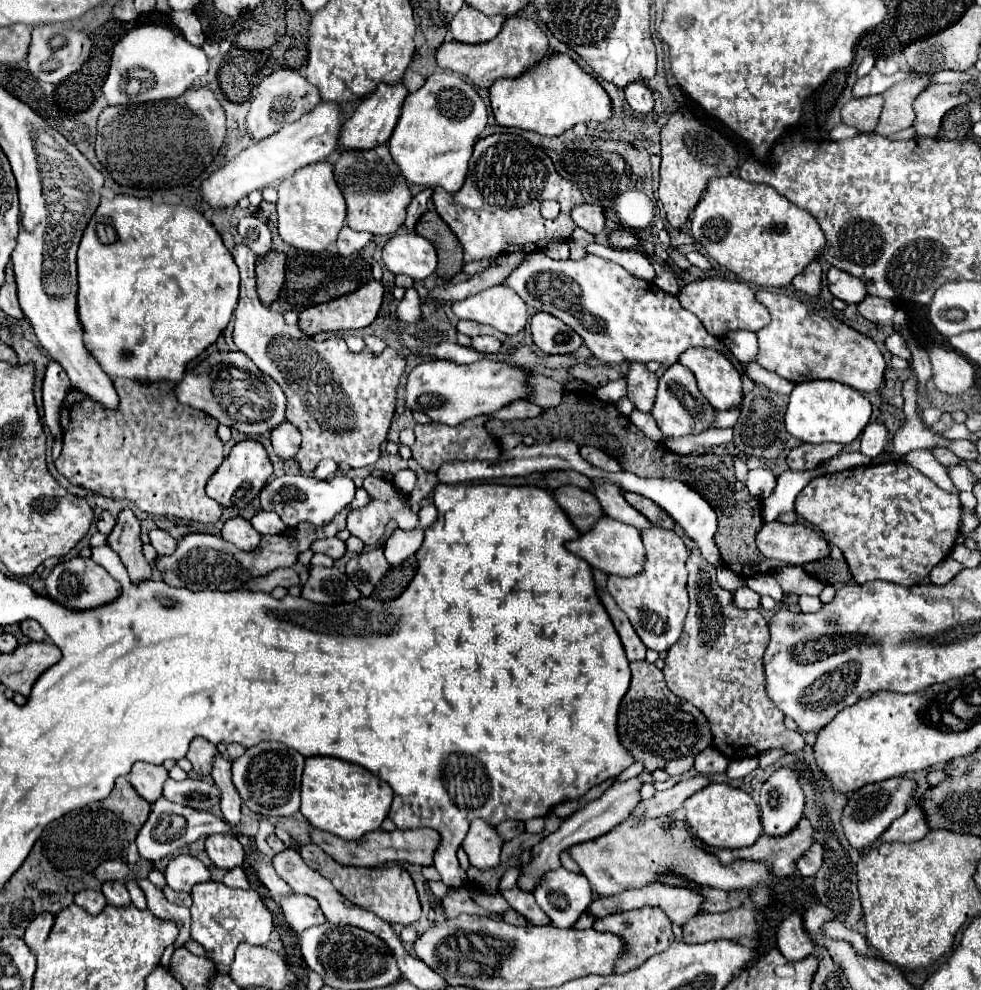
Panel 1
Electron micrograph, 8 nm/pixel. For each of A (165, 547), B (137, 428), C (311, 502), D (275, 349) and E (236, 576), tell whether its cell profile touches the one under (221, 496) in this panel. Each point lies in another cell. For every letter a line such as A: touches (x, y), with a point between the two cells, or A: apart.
A: apart
B: touches (205, 487)
C: touches (263, 487)
D: apart
E: apart

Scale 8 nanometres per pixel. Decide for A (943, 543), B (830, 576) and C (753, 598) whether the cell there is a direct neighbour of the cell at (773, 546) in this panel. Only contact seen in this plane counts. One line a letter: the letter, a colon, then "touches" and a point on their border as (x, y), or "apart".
A: touches (823, 536)
B: touches (814, 560)
C: apart

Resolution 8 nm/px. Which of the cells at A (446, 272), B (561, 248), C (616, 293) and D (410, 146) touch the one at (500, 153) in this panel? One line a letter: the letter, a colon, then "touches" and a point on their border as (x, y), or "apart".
A: touches (453, 232)
B: touches (552, 242)
C: touches (533, 252)
D: touches (465, 175)

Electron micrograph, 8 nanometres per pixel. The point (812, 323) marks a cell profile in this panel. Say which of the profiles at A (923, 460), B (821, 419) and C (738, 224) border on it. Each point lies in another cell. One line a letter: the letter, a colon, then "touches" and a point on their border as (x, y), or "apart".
A: apart
B: touches (831, 380)
C: touches (769, 288)

